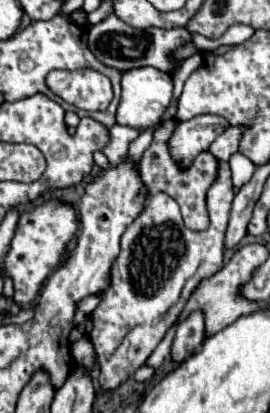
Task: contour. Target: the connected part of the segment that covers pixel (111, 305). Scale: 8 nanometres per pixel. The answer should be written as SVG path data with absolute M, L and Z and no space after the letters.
M219 163L217 169L217 179L209 189L209 217L211 217L211 227L207 231L191 231L183 225L181 213L179 213L179 205L175 199L171 199L165 193L155 193L149 195L145 201L145 211L127 227L123 239L121 239L121 253L115 259L113 267L111 267L111 285L107 291L103 291L103 301L99 303L99 307L93 311L93 321L95 327L91 331L91 343L95 347L97 353L97 361L103 369L105 361L109 355L115 353L115 349L119 347L119 343L123 341L123 337L137 325L143 323L155 323L173 303L177 303L181 289L185 285L185 281L197 271L205 251L213 245L213 241L223 233L221 229L227 227L229 221L229 209L231 209L231 201L235 197L235 189L231 183L231 169L229 163Z

